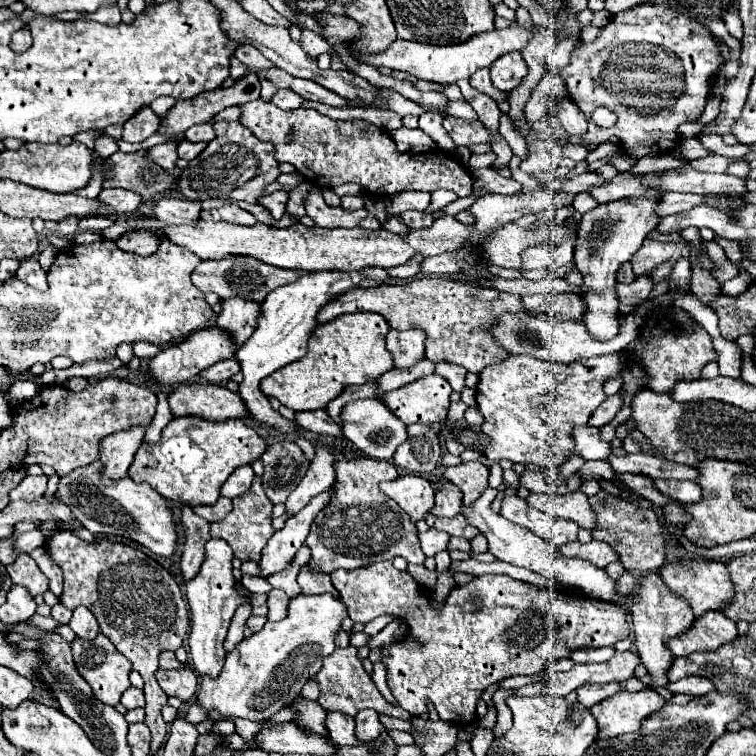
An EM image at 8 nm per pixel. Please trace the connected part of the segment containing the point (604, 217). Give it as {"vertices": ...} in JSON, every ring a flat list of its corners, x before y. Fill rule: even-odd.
{"vertices":[[646,189,646,197,642,199,620,199,620,201,604,203,582,215,582,221,578,225,578,239,574,247,574,263,584,277,584,285,590,289,590,293,584,295,586,301,584,325,598,339,612,339,620,329,618,299,614,291,616,271,642,247,646,235,652,229,656,229,660,221,660,217,656,215,656,205,660,195,662,193,658,193,656,189]]}

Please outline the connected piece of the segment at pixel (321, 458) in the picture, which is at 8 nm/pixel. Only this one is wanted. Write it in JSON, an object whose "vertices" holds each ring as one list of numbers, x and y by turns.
{"vertices":[[320,445,316,447,316,457,310,463,304,479,286,499,286,515,288,517,296,515,300,509,304,509,310,503,312,497,328,491,332,483,334,483,334,455,328,451,328,447]]}

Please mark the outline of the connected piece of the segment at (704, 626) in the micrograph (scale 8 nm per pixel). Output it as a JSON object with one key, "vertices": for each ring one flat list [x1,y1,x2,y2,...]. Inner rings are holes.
{"vertices":[[706,611,694,619,692,627,682,635,668,641,670,651,676,657,686,657,694,651,716,651,720,645,738,637,736,623,726,619,722,611]]}

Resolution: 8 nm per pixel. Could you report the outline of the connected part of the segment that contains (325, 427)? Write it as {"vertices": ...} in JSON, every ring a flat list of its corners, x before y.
{"vertices":[[324,409,296,413,296,421,306,431,320,433,320,435,330,435,330,437,342,437,342,427,336,421,332,421,332,417]]}

